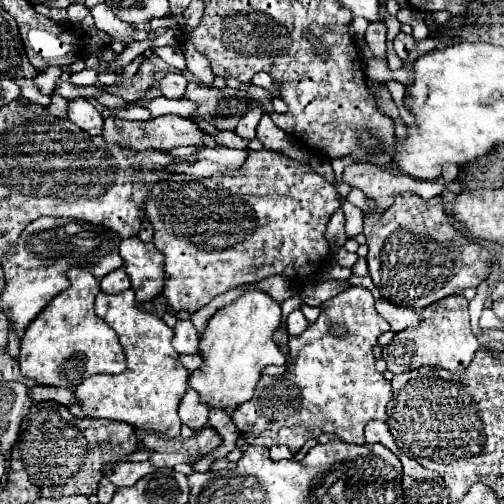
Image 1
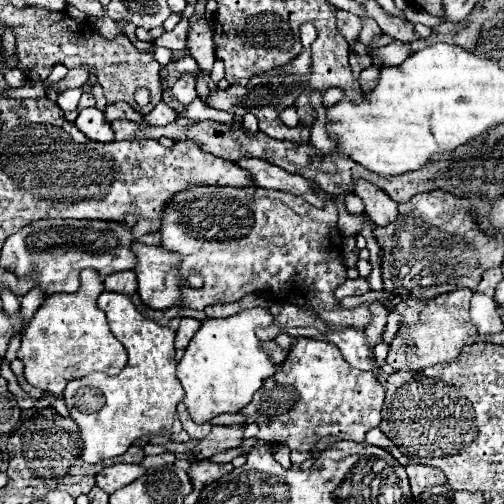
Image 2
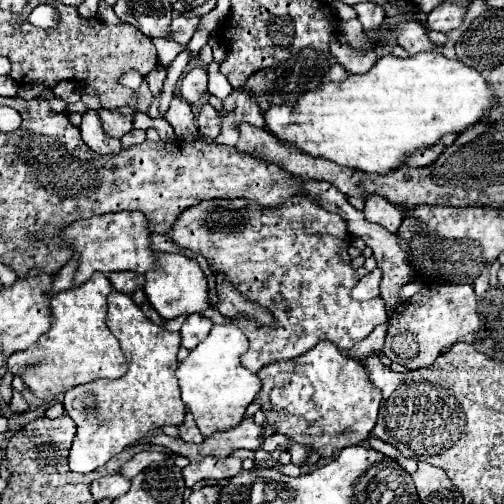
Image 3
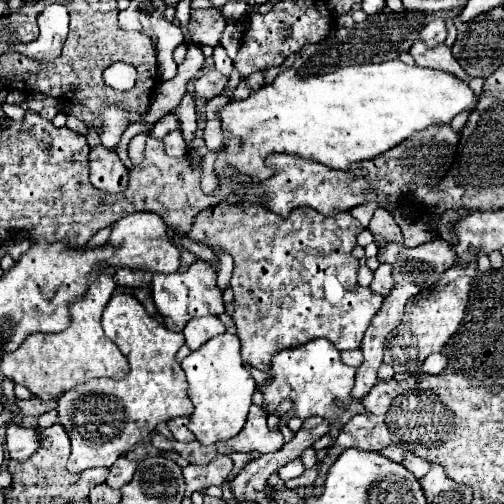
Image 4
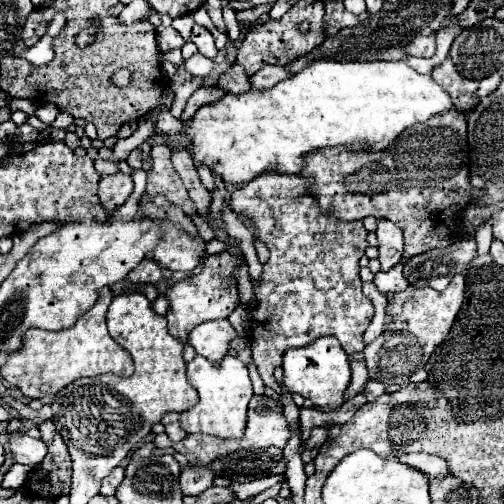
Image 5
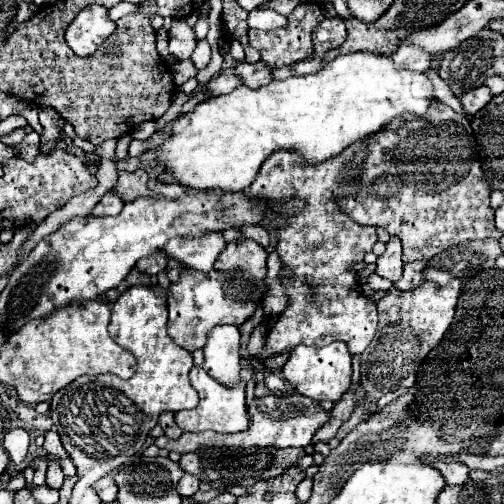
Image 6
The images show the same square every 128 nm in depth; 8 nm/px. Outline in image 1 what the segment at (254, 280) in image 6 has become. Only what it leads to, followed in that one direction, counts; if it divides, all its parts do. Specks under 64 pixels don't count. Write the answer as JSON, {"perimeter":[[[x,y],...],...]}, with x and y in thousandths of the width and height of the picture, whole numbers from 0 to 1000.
{"perimeter":[[[274,468],[250,472],[238,480],[238,508],[274,599],[302,595],[321,579],[325,508],[310,496],[306,484],[282,480]]]}

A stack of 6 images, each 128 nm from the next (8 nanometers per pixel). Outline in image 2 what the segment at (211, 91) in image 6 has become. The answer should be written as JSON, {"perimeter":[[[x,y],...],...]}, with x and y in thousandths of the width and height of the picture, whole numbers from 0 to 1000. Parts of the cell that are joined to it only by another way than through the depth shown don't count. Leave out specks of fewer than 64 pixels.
{"perimeter":[[[317,202],[302,222],[294,222],[290,230],[286,230],[286,238],[294,242],[294,246],[333,246],[333,238],[337,234],[349,234],[353,226],[329,206],[329,202]]]}

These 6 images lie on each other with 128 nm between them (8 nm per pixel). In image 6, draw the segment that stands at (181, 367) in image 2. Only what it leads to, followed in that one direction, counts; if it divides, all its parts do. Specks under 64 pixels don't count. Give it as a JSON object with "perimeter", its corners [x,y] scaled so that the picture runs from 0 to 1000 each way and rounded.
{"perimeter":[[[385,726],[377,734],[377,758],[397,782],[397,802],[381,813],[357,813],[349,817],[349,841],[365,857],[405,857],[405,853],[425,853],[440,861],[464,861],[464,857],[484,857],[492,849],[492,817],[488,817],[488,758],[476,754],[468,766],[444,766],[413,738],[401,734],[401,726]]]}

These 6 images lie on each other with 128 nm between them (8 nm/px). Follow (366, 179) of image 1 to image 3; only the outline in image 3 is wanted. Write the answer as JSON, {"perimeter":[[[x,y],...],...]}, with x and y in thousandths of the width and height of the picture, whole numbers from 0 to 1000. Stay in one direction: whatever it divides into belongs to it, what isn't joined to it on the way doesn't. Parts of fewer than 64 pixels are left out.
{"perimeter":[[[734,385],[726,393],[726,409],[722,409],[722,429],[734,440],[746,440],[754,448],[762,448],[774,460],[786,460],[794,440],[798,440],[798,421],[790,409],[782,409],[778,401],[770,401],[766,393],[750,389],[750,385]]]}

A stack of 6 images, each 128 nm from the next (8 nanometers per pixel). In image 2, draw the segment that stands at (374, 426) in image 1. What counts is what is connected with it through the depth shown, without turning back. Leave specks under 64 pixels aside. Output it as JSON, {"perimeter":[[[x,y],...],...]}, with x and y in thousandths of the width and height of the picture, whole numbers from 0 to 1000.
{"perimeter":[[[738,849],[726,857],[726,877],[738,881],[738,885],[754,885],[754,889],[766,889],[798,925],[810,921],[810,909],[778,881],[778,873],[770,873],[770,865],[762,865],[762,857],[754,849]]]}

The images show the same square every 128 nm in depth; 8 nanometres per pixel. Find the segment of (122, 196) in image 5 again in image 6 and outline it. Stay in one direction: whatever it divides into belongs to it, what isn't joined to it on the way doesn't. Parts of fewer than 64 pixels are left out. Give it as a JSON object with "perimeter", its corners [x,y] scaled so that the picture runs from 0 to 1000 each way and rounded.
{"perimeter":[[[218,377],[198,393],[190,413],[183,417],[183,429],[230,429],[230,425],[238,425],[242,409],[246,409],[242,393],[226,377]]]}

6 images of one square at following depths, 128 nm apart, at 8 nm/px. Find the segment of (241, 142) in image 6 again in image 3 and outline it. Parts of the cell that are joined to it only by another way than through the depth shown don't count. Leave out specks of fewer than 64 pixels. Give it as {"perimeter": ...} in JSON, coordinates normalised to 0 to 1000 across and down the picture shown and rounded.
{"perimeter":[[[833,103],[810,115],[786,115],[778,107],[750,115],[750,123],[714,151],[694,151],[683,163],[651,163],[595,190],[583,206],[540,210],[528,226],[528,258],[560,282],[587,286],[615,310],[639,310],[675,329],[694,329],[718,341],[770,345],[810,317],[829,298],[869,286],[885,266],[913,266],[952,242],[960,222],[984,210],[984,187],[964,151],[913,123],[909,115],[885,115],[873,103]]]}

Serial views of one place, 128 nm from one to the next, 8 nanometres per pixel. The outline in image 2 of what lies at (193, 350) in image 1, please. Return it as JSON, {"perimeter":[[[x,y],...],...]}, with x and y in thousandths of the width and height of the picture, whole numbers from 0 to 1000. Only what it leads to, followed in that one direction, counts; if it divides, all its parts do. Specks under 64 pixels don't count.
{"perimeter":[[[361,631],[361,635],[357,635],[357,651],[353,651],[353,659],[349,659],[349,690],[369,690],[393,651],[397,651],[397,635]]]}

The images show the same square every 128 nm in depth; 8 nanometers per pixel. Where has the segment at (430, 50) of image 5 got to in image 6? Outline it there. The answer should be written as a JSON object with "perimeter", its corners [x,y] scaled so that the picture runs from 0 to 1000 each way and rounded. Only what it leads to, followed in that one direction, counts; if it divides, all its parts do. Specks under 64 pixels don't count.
{"perimeter":[[[794,87],[794,95],[778,107],[778,119],[786,131],[802,131],[821,143],[845,143],[857,123],[857,111],[849,111],[849,103],[825,95],[821,87]]]}

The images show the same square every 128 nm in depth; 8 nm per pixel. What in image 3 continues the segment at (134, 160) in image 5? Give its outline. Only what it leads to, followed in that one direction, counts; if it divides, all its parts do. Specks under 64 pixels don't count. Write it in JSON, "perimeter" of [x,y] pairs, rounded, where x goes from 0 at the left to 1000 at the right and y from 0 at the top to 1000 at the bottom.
{"perimeter":[[[258,258],[258,262],[250,262],[250,266],[238,274],[238,282],[242,282],[246,294],[258,294],[258,290],[266,290],[266,286],[278,286],[282,278],[286,278],[286,258]]]}

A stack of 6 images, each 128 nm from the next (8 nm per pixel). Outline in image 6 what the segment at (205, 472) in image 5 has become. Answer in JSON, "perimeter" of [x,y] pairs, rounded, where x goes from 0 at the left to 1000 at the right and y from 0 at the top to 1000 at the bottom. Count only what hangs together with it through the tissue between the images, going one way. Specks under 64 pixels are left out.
{"perimeter":[[[365,940],[365,944],[357,948],[357,956],[349,960],[349,972],[353,972],[353,980],[357,980],[361,988],[369,988],[369,984],[381,984],[393,976],[393,960],[397,960],[397,952],[389,952],[389,944]]]}

